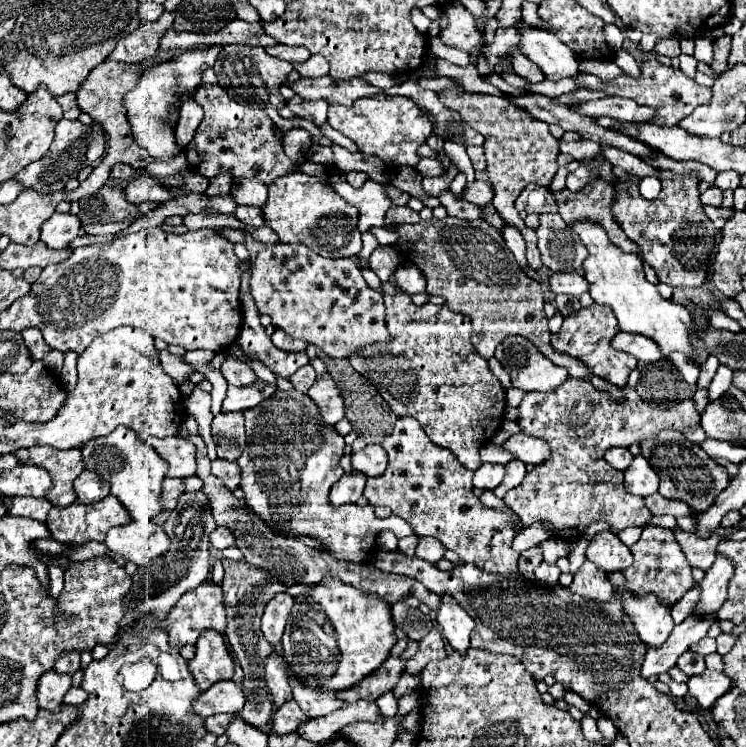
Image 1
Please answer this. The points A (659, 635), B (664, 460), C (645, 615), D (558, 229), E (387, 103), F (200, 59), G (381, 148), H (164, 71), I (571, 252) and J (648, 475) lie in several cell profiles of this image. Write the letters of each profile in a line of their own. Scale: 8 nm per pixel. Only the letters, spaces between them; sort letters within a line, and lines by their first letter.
A C
B
D I
E G
F H
J

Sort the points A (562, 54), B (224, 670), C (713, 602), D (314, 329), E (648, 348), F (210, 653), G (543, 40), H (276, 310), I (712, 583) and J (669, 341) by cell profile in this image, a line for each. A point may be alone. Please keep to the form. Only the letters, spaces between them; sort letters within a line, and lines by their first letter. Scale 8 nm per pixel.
A G
B F
C I
D H
E
J

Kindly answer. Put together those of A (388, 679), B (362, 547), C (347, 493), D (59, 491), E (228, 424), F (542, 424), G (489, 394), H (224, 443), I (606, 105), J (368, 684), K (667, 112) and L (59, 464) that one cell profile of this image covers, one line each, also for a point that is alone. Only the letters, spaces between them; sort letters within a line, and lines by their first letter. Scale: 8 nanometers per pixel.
A J
B
C
D L
E H
F
G
I
K

